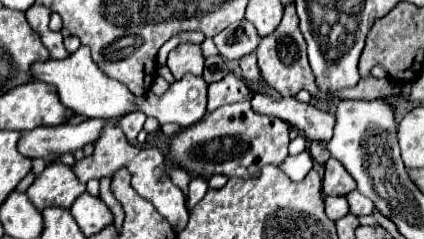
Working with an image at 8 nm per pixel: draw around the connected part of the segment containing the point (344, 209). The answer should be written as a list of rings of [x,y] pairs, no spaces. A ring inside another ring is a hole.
[[[330,195],[326,197],[326,215],[332,219],[332,221],[338,221],[342,219],[346,213],[348,213],[348,201],[346,197],[336,197],[336,195]]]

